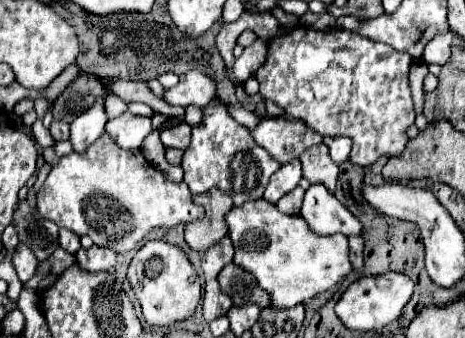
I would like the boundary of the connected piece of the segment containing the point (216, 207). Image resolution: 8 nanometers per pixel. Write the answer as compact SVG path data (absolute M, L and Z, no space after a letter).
M212 188L210 192L198 194L192 198L194 204L202 204L204 218L194 220L194 224L186 224L186 242L194 250L206 250L212 244L216 244L222 236L226 236L226 212L234 206L230 196L224 196L224 192L218 192L218 188Z

